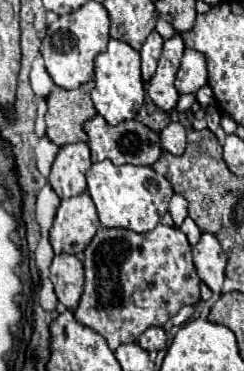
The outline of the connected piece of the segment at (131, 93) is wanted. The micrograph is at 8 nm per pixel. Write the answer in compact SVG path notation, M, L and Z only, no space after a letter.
M110 39L108 49L94 59L94 81L96 85L92 89L92 101L98 115L102 115L110 125L136 117L146 95L140 77L140 53L136 49L124 41Z

